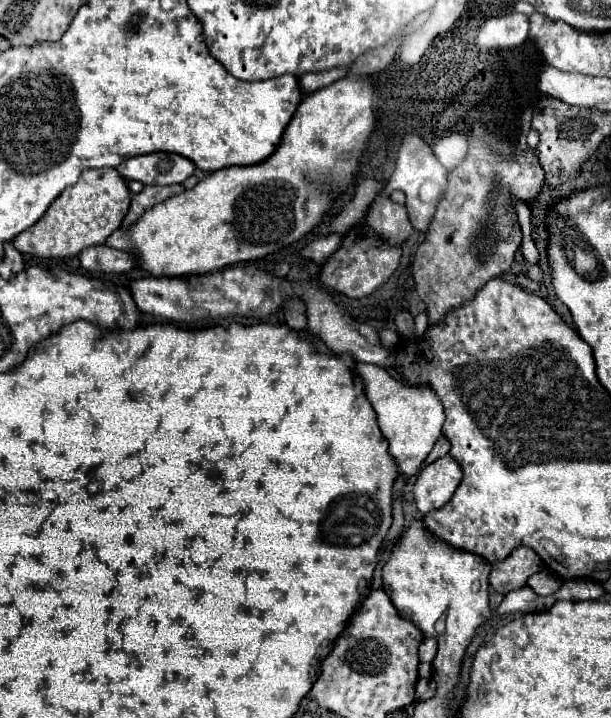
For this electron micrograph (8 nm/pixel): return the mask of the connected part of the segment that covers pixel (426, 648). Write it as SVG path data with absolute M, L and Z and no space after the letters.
M424 639L420 645L420 661L432 663L436 657L436 641L434 639Z

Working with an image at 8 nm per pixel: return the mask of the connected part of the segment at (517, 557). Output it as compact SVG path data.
M518 545L516 549L512 549L512 553L506 559L492 563L490 585L498 593L506 595L518 587L524 587L528 577L542 569L544 569L544 563L540 561L538 553L530 547Z

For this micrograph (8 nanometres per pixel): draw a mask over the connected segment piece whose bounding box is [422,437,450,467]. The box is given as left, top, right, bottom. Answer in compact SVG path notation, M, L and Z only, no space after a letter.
M440 437L440 439L436 441L436 445L434 445L434 449L430 451L430 455L426 457L426 461L422 463L422 467L426 467L426 465L430 465L430 463L434 463L436 459L440 459L442 455L446 455L446 453L448 453L448 449L450 449L450 443L446 441L446 437Z

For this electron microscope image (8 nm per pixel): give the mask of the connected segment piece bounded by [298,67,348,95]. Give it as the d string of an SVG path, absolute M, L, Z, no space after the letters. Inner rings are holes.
M340 67L340 71L324 71L320 75L302 75L302 77L298 77L298 83L300 83L302 93L306 95L306 93L314 93L314 91L338 81L340 77L346 77L346 71L348 71L348 67Z

